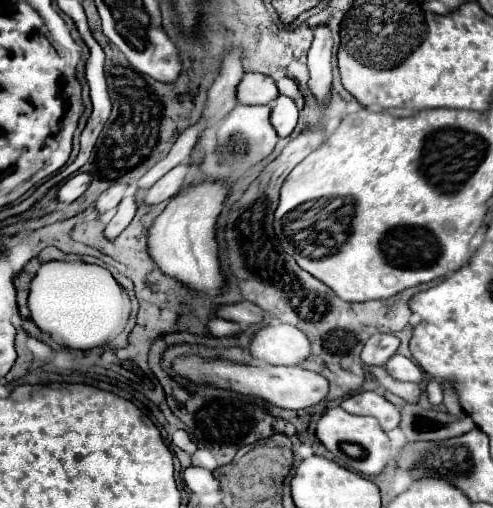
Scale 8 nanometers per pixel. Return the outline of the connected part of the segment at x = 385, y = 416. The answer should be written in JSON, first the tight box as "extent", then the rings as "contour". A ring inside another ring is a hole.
{"extent":[340,392,400,432],"contour":[[[358,392],[342,400],[340,406],[350,414],[374,416],[386,432],[400,424],[400,410],[378,392]]]}

